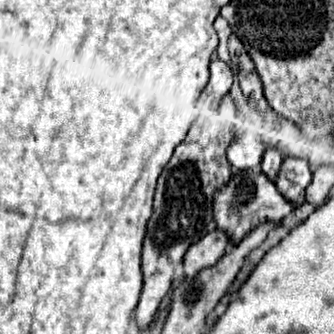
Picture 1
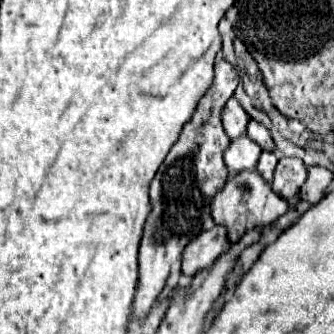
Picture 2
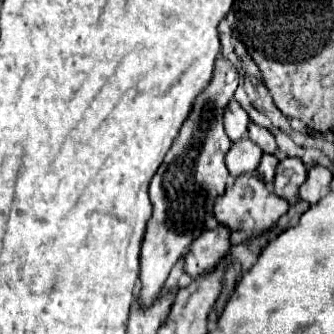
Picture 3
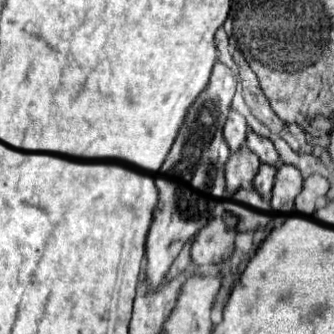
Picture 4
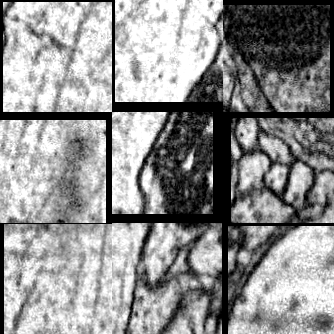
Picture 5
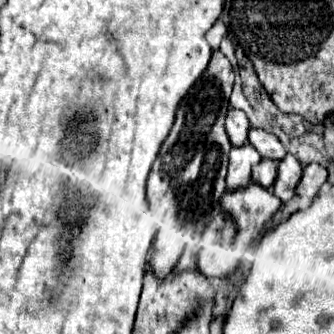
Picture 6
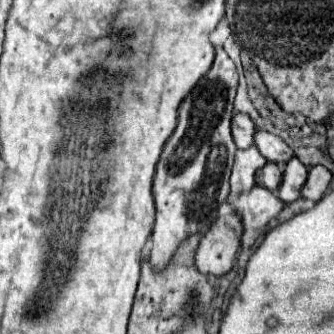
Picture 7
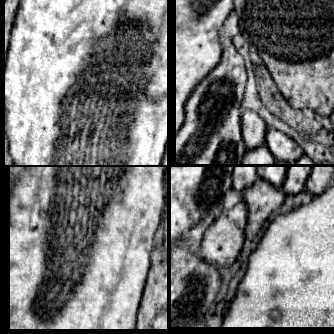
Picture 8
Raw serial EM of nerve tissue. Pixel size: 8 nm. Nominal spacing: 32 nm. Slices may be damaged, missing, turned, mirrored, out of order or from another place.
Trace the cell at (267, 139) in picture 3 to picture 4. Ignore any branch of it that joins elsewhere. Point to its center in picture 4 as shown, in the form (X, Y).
(263, 148)

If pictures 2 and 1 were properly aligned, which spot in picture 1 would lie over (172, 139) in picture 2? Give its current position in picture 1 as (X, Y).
(177, 140)

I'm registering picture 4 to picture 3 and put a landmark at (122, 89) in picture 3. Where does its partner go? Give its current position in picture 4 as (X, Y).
(117, 103)

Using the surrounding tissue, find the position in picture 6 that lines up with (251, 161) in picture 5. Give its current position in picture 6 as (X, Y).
(239, 153)

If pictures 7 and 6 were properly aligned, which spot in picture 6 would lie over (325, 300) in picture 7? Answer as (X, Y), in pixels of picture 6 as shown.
(330, 300)

